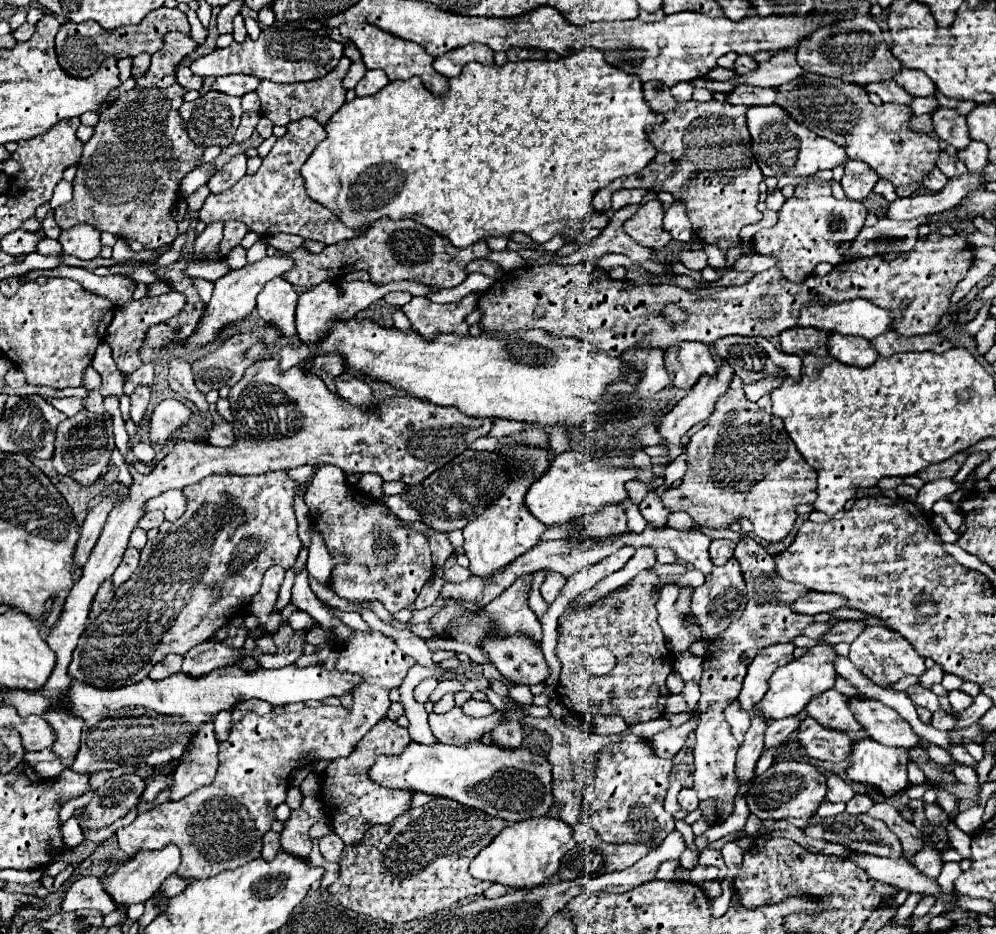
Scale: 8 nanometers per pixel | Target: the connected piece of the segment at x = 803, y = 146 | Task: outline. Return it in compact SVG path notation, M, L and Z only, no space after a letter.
M776 104L750 106L746 112L746 126L752 136L754 158L764 176L810 176L818 170L830 170L846 160L844 148L822 136L812 134Z

